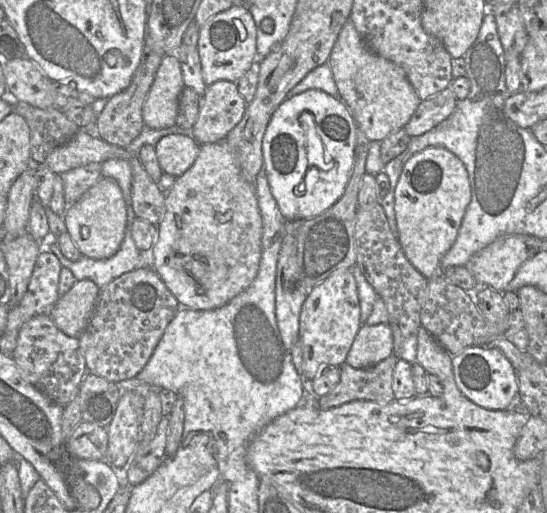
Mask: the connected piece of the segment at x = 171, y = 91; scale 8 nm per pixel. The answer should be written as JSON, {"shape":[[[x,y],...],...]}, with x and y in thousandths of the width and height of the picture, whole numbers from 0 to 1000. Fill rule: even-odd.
{"shape":[[[303,105],[261,205],[265,246],[278,251],[298,251],[320,244],[327,193],[336,170],[325,111],[320,105]]]}

